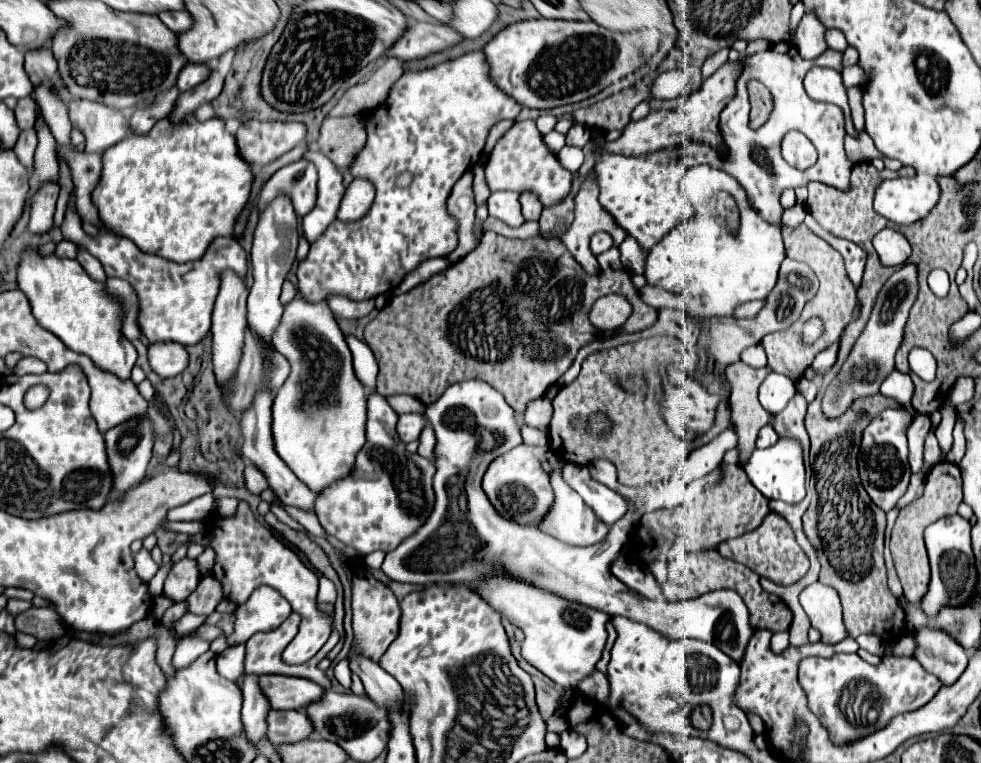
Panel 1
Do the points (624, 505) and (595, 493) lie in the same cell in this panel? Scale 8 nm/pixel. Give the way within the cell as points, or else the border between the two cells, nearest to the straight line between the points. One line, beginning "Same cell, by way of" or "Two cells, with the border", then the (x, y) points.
Same cell, by way of (608, 510)

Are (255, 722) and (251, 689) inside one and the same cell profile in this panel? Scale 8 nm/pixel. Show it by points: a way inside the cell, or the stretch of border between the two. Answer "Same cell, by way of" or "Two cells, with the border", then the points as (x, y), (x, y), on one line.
Same cell, by way of (250, 715)

